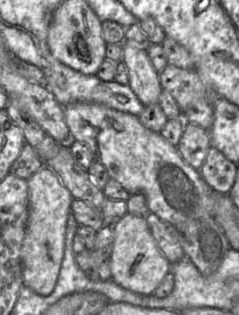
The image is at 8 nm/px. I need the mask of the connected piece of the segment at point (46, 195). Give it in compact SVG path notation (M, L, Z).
M46 165L27 179L27 185L28 219L20 252L23 285L41 296L48 296L55 288L64 257L67 219L73 197Z

